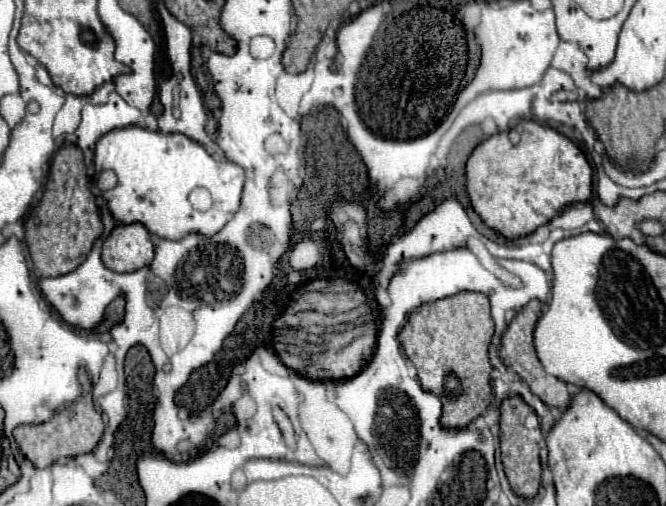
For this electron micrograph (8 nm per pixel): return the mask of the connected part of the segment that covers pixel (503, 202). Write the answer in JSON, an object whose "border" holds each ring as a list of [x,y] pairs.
{"border":[[[522,120],[516,130],[520,134],[518,144],[512,144],[506,132],[494,134],[474,148],[466,164],[466,186],[474,212],[484,220],[484,224],[510,240],[532,234],[538,226],[552,220],[564,206],[572,202],[586,202],[592,194],[592,168],[572,140],[550,126],[538,124],[536,120]]]}

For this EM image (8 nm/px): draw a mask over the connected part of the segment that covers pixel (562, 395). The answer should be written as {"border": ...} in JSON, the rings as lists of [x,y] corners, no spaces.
{"border":[[[530,300],[530,302],[514,316],[514,320],[508,324],[506,332],[502,334],[498,354],[500,354],[500,360],[502,360],[510,370],[514,370],[544,404],[554,406],[554,408],[560,408],[560,410],[566,410],[566,406],[570,404],[570,394],[568,394],[566,382],[562,382],[562,380],[546,374],[544,368],[542,368],[542,364],[540,364],[540,360],[538,360],[538,356],[536,356],[536,352],[534,352],[532,332],[534,332],[534,326],[536,326],[536,320],[540,318],[540,314],[542,314],[542,302],[540,302],[540,300]]]}

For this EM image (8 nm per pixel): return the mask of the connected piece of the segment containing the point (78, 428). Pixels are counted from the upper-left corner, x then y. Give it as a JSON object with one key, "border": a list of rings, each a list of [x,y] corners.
{"border":[[[86,400],[86,404],[74,404],[76,416],[68,418],[66,412],[58,412],[52,416],[52,420],[38,424],[38,426],[18,426],[14,430],[14,438],[22,450],[22,454],[38,468],[46,468],[52,462],[56,462],[58,458],[64,456],[78,456],[78,454],[86,454],[90,450],[94,450],[96,442],[100,440],[100,436],[104,434],[104,422],[102,422],[102,414],[96,412],[92,400]]]}

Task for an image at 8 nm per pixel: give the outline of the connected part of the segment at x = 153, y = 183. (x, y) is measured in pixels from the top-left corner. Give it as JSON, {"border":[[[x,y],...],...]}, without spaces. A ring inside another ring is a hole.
{"border":[[[128,126],[120,130],[112,130],[104,134],[96,144],[94,166],[99,170],[114,170],[118,176],[118,184],[112,190],[102,192],[108,202],[112,216],[122,224],[144,224],[152,234],[158,234],[166,240],[180,240],[190,232],[198,232],[204,236],[214,236],[238,210],[240,194],[244,184],[244,170],[228,160],[212,158],[198,142],[182,136],[182,134],[164,134],[152,132],[140,126]],[[194,188],[206,188],[212,196],[212,206],[206,212],[198,212],[188,202],[188,194]]]}

